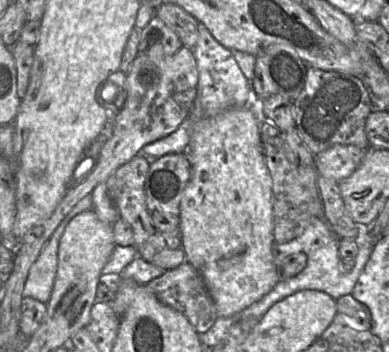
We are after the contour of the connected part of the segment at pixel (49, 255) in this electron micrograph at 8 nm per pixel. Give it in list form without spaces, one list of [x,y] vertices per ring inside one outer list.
[[[88,194],[64,217],[44,246],[37,260],[31,266],[23,289],[23,298],[33,298],[39,302],[48,303],[58,269],[60,239],[72,218],[81,212],[91,210],[92,206],[92,197],[91,194]]]

